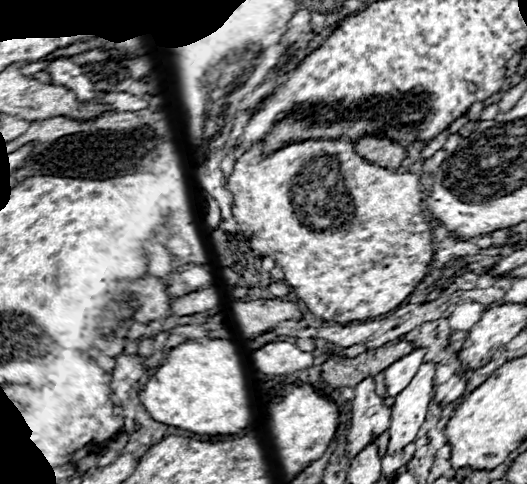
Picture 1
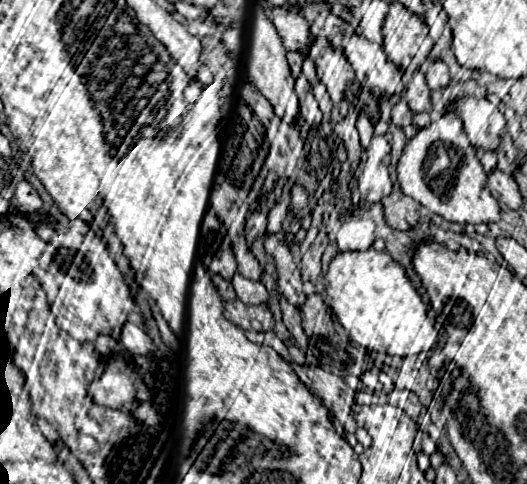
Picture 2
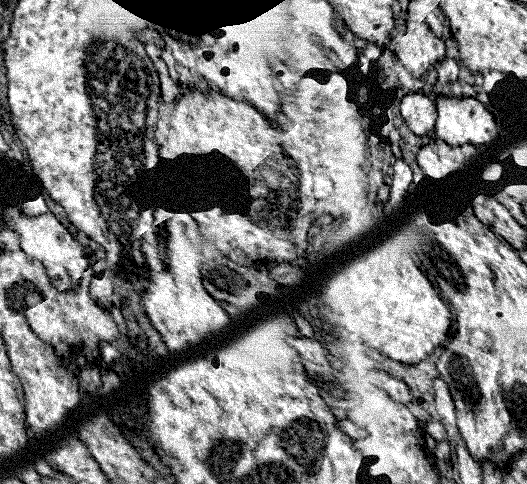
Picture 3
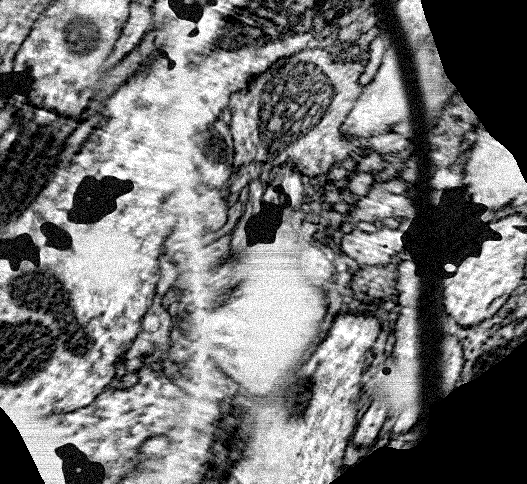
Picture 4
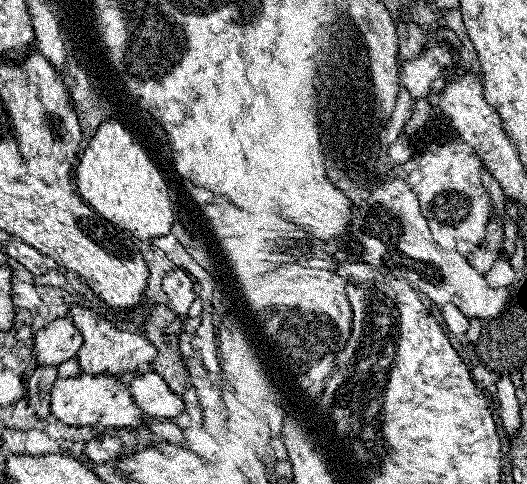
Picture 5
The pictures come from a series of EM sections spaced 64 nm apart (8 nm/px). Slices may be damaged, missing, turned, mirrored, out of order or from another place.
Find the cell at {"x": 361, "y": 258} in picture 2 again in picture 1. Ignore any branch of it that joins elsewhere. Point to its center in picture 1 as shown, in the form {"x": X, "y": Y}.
{"x": 210, "y": 390}

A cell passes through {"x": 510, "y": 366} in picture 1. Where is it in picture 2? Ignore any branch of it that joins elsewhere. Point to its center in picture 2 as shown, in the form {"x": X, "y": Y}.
{"x": 495, "y": 28}

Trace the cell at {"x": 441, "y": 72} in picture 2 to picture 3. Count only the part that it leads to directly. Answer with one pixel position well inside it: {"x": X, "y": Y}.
{"x": 448, "y": 71}

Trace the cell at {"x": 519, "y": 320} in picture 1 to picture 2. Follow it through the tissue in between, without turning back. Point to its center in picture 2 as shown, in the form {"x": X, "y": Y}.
{"x": 408, "y": 41}

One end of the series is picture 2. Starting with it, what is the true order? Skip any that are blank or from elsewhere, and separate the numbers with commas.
2, 4, 3, 5, 1

